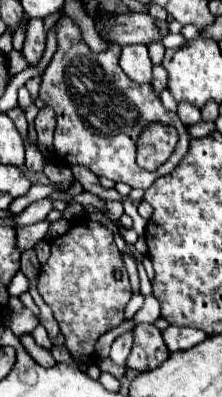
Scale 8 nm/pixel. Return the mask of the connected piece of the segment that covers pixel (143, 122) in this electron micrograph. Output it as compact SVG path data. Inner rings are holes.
M61 16L55 24L57 50L43 72L39 98L45 106L55 110L55 154L61 164L85 164L93 174L105 176L113 182L125 182L131 188L147 190L159 176L167 176L189 150L189 130L175 112L165 110L151 84L135 84L119 66L121 46L107 40L107 50L93 52L83 36L77 22L69 16ZM161 122L177 126L179 142L173 156L159 166L155 172L139 168L135 162L137 138L151 124Z

